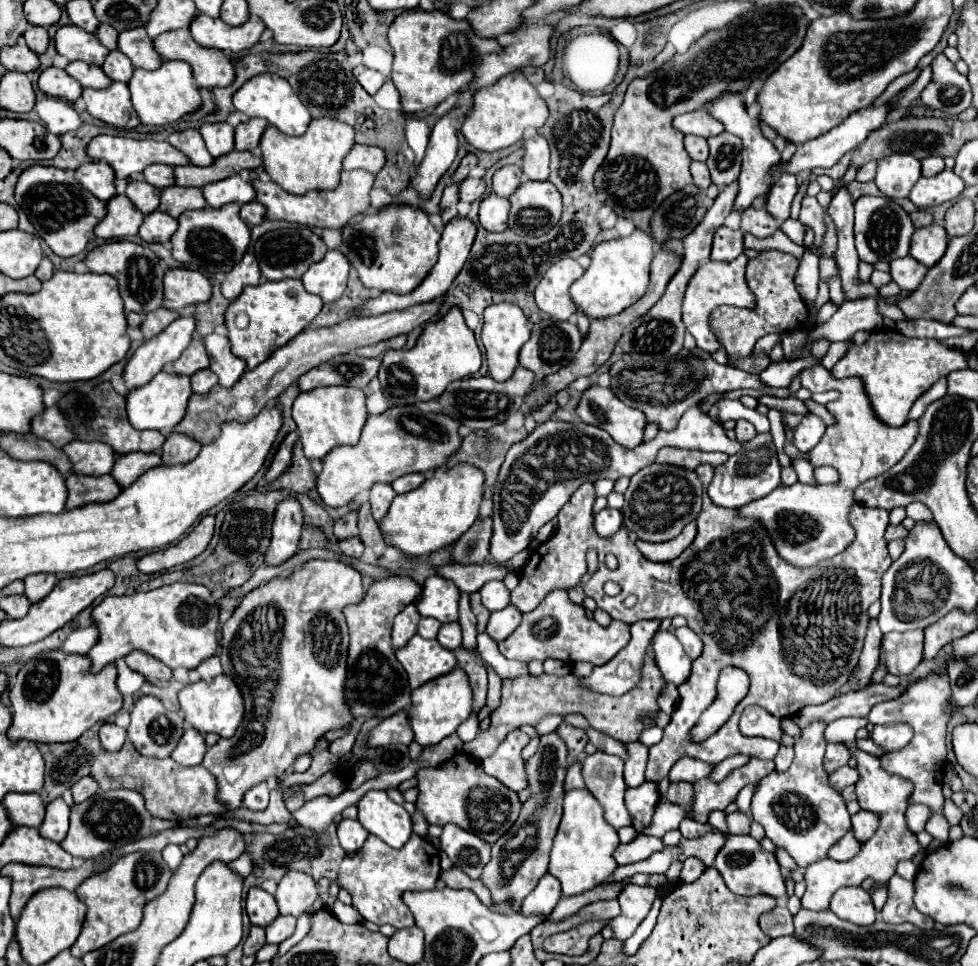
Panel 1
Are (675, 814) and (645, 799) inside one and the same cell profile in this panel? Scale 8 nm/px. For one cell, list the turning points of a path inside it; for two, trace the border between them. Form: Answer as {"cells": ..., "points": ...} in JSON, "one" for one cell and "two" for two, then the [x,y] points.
{"cells":"two","points":[[643,833],[643,830],[652,822],[656,807],[661,800]]}

